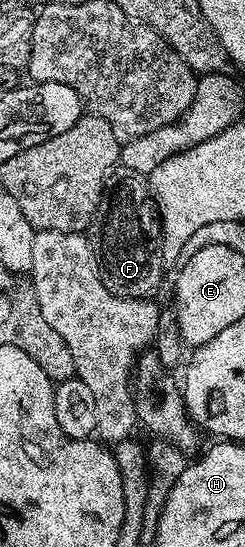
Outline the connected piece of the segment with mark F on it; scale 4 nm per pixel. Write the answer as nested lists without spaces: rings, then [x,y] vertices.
[[[128,171],[120,175],[105,184],[97,213],[93,216],[91,240],[95,259],[101,268],[103,283],[112,293],[149,299],[161,285],[161,215],[144,176]]]

